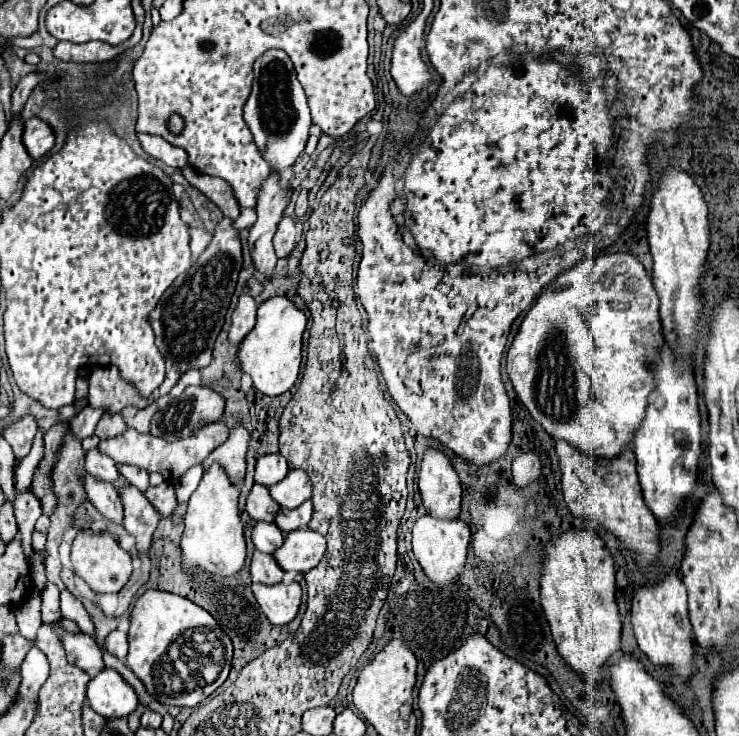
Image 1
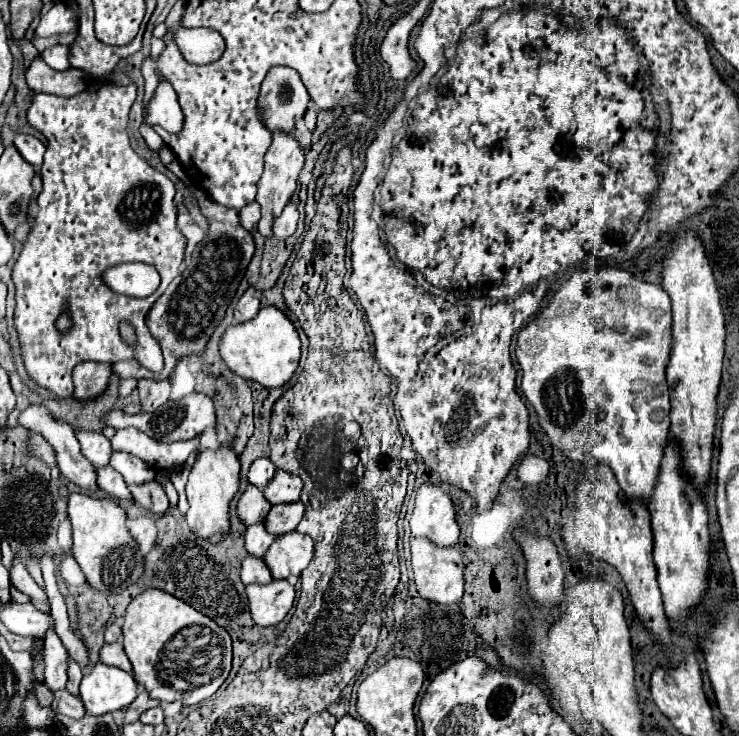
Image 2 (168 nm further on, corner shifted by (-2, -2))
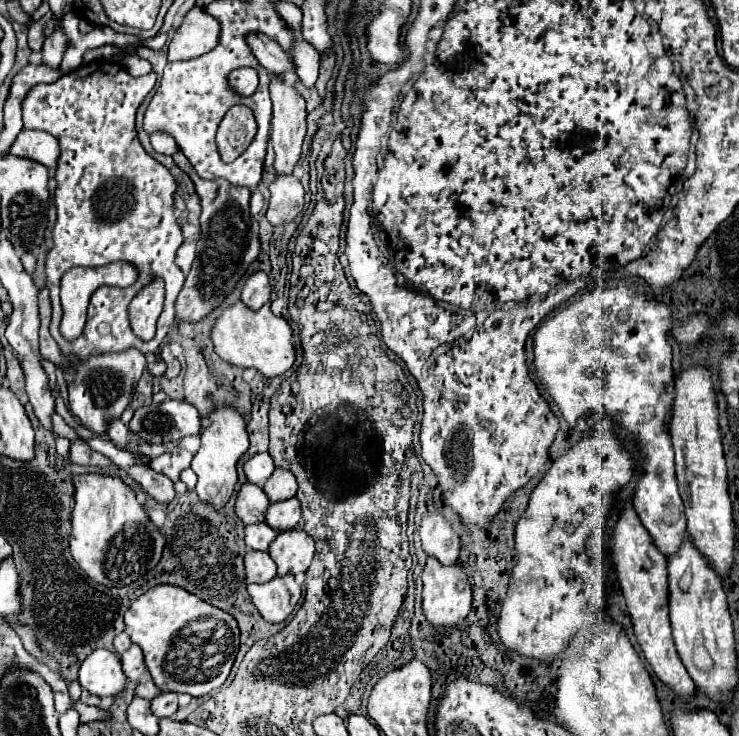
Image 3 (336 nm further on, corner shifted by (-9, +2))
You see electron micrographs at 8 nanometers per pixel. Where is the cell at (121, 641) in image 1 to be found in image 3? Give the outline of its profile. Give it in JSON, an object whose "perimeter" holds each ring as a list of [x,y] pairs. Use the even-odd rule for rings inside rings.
{"perimeter":[[[131,644],[131,648],[121,654],[121,664],[123,664],[123,670],[125,670],[127,678],[137,682],[139,676],[145,672],[145,662],[143,662],[141,648],[137,644]]]}

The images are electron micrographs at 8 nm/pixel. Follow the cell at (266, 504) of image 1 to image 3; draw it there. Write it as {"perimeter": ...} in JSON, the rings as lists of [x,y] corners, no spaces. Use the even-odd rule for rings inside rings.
{"perimeter":[[[243,484],[239,494],[237,494],[237,504],[235,504],[235,512],[237,516],[243,520],[243,524],[257,524],[263,518],[265,520],[265,512],[269,508],[269,498],[263,492],[263,488],[259,488],[257,484]]]}

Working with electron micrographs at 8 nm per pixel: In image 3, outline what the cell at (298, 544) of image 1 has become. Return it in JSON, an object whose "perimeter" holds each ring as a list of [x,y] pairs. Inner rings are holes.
{"perimeter":[[[287,530],[279,532],[277,540],[271,542],[269,554],[277,564],[277,574],[303,574],[307,572],[313,554],[315,554],[315,540],[303,530]]]}

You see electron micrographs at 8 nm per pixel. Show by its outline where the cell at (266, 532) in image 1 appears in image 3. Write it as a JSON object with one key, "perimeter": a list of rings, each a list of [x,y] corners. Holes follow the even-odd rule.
{"perimeter":[[[265,522],[245,526],[245,544],[253,550],[267,550],[269,544],[277,538],[277,532]]]}

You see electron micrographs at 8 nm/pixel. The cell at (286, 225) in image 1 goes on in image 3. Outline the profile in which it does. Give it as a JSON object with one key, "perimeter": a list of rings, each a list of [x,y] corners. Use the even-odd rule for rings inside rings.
{"perimeter":[[[275,176],[275,180],[269,186],[271,190],[271,200],[269,200],[269,210],[267,210],[267,220],[275,226],[283,226],[287,222],[293,222],[301,210],[303,210],[303,186],[299,180],[291,176]]]}

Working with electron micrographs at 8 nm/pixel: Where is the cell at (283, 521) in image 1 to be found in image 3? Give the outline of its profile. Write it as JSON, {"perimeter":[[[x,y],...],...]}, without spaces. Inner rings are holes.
{"perimeter":[[[289,498],[283,502],[269,504],[267,516],[265,516],[265,522],[277,532],[297,528],[299,520],[301,520],[301,504],[297,498]]]}

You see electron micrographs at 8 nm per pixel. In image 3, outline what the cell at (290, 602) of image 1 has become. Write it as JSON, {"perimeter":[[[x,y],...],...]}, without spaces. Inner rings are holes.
{"perimeter":[[[275,576],[265,584],[249,584],[249,596],[267,622],[283,622],[301,598],[301,586],[295,576]]]}

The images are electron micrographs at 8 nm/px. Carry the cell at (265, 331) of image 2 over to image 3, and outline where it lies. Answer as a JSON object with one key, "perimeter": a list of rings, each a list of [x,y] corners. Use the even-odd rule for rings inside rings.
{"perimeter":[[[243,302],[227,308],[215,322],[211,332],[215,352],[229,364],[239,368],[255,368],[267,378],[275,378],[285,374],[295,362],[295,346],[293,346],[293,330],[283,316],[275,316],[265,304],[261,310],[253,312]]]}

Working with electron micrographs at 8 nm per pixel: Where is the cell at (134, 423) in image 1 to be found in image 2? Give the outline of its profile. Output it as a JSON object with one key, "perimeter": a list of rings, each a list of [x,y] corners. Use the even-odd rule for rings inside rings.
{"perimeter":[[[140,380],[138,382],[142,412],[154,412],[170,398],[170,382],[168,380]]]}

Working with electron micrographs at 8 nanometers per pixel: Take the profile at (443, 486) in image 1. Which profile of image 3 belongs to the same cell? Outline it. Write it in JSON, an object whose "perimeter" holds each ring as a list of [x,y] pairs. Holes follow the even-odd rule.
{"perimeter":[[[437,510],[425,512],[421,526],[419,526],[419,536],[421,536],[423,550],[429,556],[435,556],[441,564],[457,562],[461,540],[453,524],[441,512]]]}

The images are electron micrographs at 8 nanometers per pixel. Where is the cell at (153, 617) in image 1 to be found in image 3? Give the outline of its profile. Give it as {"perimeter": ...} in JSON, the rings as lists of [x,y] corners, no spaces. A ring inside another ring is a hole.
{"perimeter":[[[167,584],[149,588],[133,602],[133,606],[129,606],[129,610],[125,612],[125,624],[131,640],[143,650],[145,666],[161,692],[171,690],[187,692],[195,698],[205,696],[221,686],[225,674],[219,672],[219,668],[227,664],[227,652],[231,652],[231,660],[235,660],[237,654],[237,650],[227,648],[227,632],[231,632],[231,640],[239,640],[235,618],[179,586]],[[207,616],[213,618],[211,624],[189,624]],[[181,628],[183,632],[179,632]]]}

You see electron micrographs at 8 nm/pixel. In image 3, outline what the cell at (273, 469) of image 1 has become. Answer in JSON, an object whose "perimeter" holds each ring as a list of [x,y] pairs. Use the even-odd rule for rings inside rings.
{"perimeter":[[[267,452],[263,454],[255,454],[251,460],[247,460],[245,464],[245,474],[247,474],[247,480],[257,484],[257,486],[263,486],[265,480],[273,474],[275,470],[275,464],[271,460],[271,456]]]}

